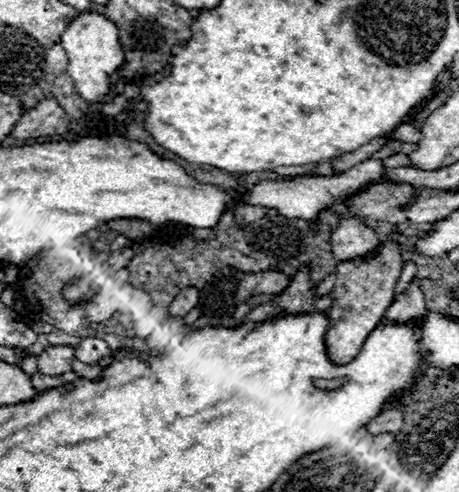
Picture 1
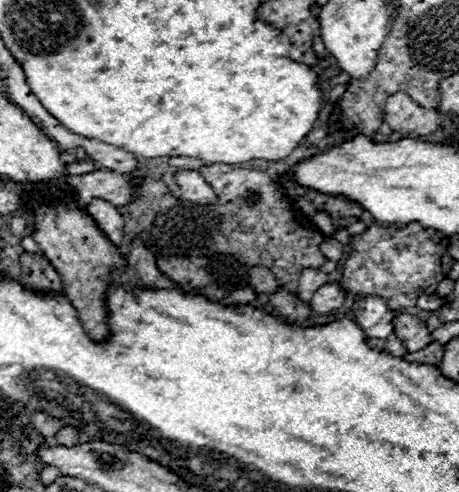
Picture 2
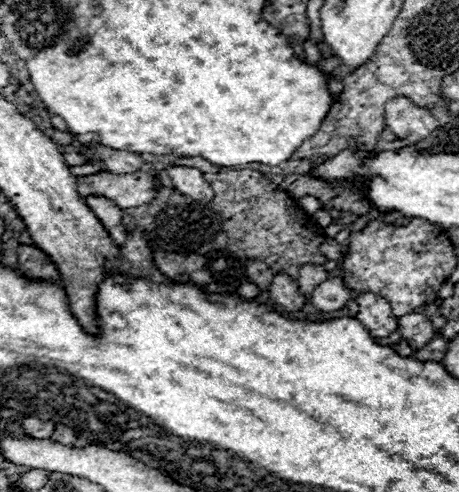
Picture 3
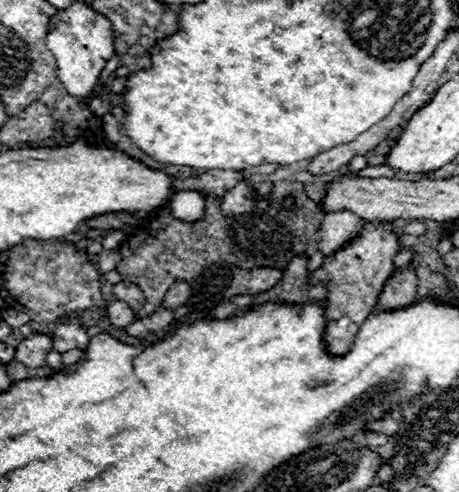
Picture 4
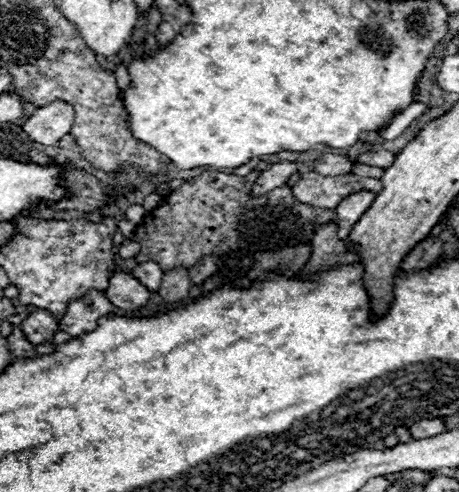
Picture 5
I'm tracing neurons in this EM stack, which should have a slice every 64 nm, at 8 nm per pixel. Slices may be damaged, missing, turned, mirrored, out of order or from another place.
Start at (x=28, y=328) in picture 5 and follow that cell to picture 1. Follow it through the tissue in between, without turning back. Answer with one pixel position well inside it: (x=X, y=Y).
(x=56, y=361)

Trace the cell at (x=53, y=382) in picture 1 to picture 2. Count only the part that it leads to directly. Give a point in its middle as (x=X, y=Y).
(x=432, y=354)

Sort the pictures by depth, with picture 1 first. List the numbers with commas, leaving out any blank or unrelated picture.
1, 4, 2, 3, 5

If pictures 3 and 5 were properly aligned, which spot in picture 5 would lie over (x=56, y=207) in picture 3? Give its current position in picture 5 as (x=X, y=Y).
(x=402, y=207)

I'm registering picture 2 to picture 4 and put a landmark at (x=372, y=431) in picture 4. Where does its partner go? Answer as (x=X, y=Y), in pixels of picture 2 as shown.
(x=74, y=427)

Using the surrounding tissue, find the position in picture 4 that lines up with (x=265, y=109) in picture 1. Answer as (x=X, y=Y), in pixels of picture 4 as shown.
(x=252, y=108)

